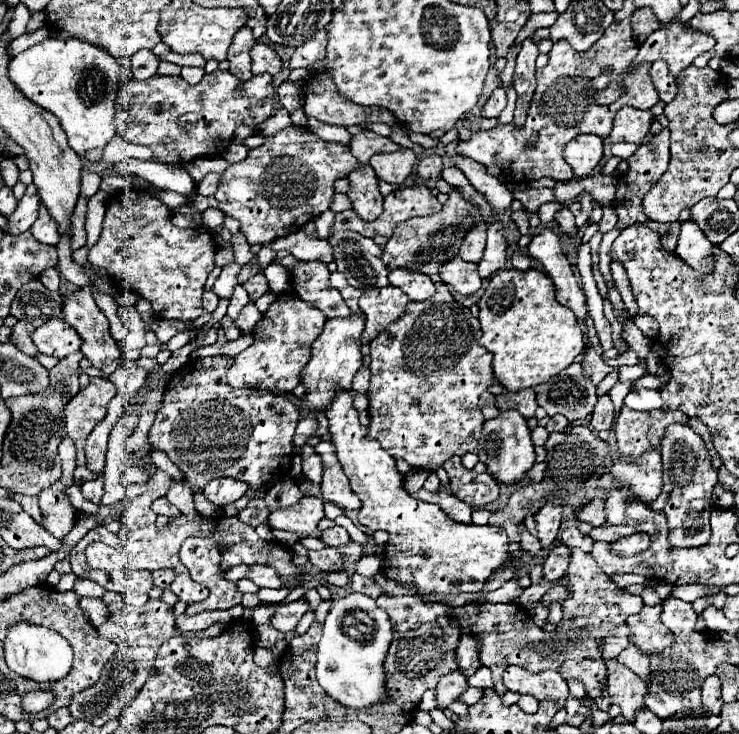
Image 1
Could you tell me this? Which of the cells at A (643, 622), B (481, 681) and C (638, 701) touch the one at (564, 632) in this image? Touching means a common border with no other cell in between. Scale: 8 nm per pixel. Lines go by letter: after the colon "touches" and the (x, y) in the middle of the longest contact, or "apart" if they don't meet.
A: touches (634, 614)
B: touches (491, 673)
C: touches (608, 682)

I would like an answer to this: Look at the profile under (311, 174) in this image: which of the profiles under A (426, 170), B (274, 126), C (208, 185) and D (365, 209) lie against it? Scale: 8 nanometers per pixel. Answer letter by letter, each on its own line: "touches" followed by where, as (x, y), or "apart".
A: apart
B: touches (278, 131)
C: touches (213, 193)
D: touches (354, 170)

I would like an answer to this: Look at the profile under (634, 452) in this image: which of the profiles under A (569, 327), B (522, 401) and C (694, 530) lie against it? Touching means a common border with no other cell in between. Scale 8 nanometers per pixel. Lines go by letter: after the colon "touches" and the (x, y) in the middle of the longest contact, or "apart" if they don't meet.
A: apart
B: apart
C: touches (666, 430)

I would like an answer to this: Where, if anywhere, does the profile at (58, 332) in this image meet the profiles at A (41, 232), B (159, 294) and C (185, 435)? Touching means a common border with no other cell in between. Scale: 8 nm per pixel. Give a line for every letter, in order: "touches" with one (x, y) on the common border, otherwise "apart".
A: apart
B: apart
C: apart

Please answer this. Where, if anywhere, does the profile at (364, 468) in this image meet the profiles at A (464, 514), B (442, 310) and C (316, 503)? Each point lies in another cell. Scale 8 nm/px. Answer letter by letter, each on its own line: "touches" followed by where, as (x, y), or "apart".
A: touches (440, 509)
B: touches (379, 444)
C: apart

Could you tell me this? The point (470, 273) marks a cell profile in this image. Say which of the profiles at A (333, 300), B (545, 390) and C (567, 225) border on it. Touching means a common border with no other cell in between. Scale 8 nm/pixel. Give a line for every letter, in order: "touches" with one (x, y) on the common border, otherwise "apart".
A: apart
B: apart
C: apart

